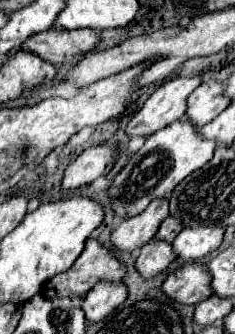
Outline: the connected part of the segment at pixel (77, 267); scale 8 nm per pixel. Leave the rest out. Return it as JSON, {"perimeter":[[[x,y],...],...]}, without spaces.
{"perimeter":[[[89,238],[83,254],[67,272],[53,278],[53,286],[57,296],[83,298],[99,280],[123,280],[125,274],[127,266],[119,262],[99,240]]]}

